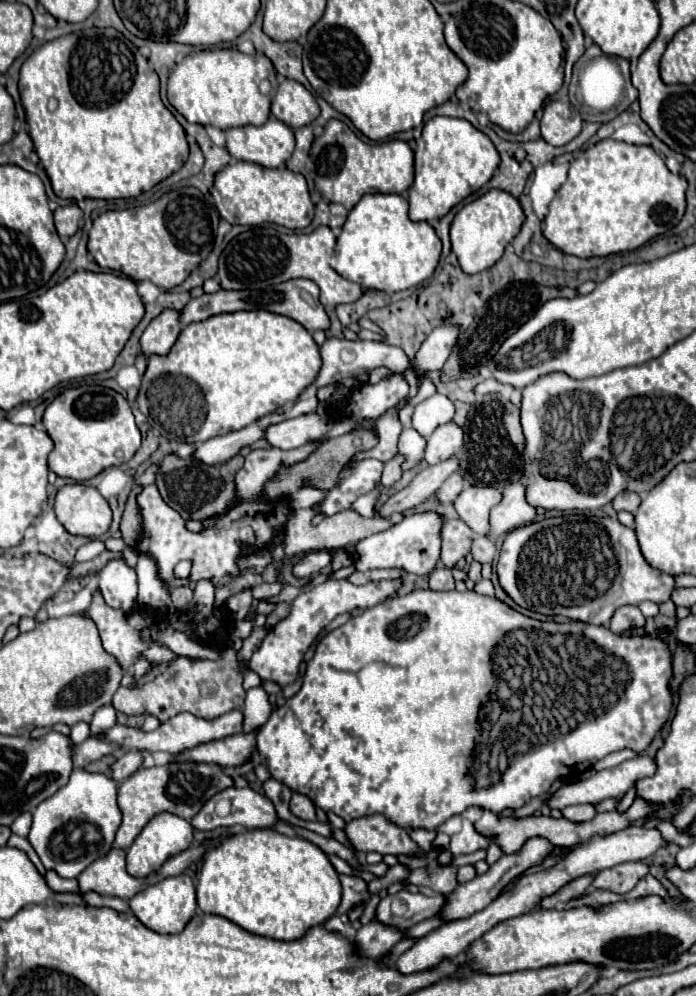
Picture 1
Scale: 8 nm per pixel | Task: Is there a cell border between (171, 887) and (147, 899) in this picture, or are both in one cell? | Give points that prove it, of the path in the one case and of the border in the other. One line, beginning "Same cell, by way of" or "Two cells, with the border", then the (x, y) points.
Same cell, by way of (162, 901)

